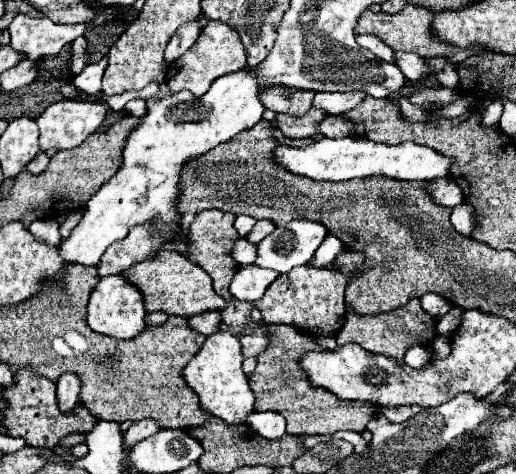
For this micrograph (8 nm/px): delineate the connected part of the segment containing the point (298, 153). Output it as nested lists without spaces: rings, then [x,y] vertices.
[[[344,137],[344,139],[320,139],[314,145],[308,147],[290,147],[280,143],[274,151],[276,161],[296,173],[310,177],[314,181],[348,181],[348,179],[362,179],[372,175],[386,175],[392,179],[404,179],[404,181],[432,181],[432,179],[448,179],[450,177],[450,165],[454,163],[452,157],[446,157],[442,153],[436,153],[430,147],[418,145],[418,143],[398,143],[398,145],[386,145],[376,143],[366,137]]]

